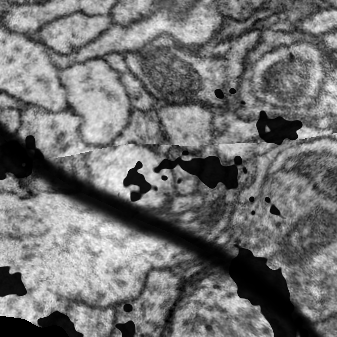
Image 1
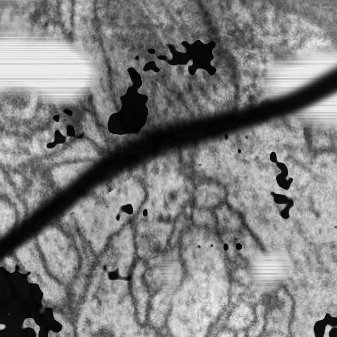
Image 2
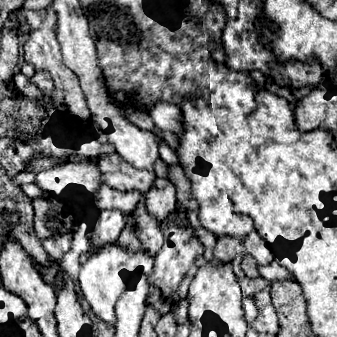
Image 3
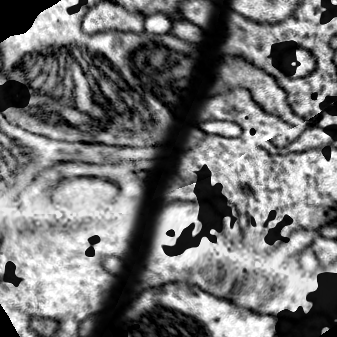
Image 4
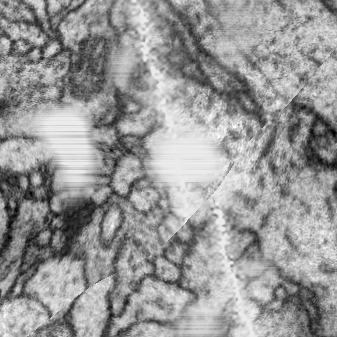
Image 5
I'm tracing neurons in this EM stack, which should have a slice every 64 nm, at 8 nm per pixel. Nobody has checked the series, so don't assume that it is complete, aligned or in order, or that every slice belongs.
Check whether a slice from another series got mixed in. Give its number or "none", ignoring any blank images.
4

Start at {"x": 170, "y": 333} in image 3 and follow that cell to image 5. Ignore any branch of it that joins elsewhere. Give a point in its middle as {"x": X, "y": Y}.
{"x": 160, "y": 302}

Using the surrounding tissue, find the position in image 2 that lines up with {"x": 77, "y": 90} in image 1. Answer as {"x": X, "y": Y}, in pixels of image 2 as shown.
{"x": 109, "y": 228}

